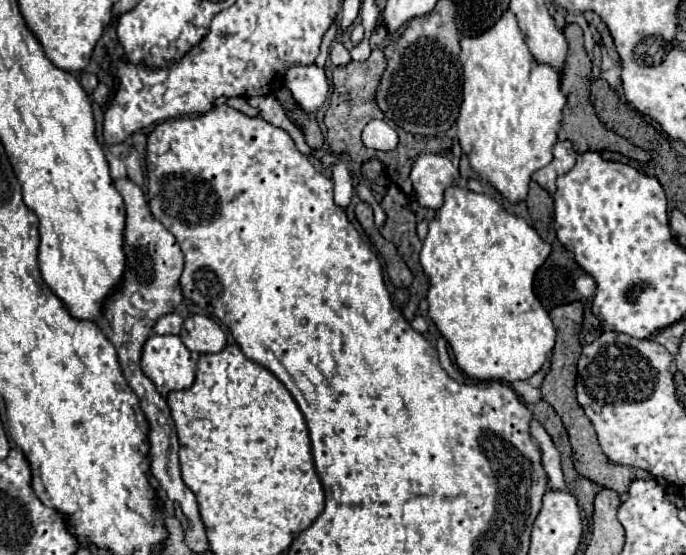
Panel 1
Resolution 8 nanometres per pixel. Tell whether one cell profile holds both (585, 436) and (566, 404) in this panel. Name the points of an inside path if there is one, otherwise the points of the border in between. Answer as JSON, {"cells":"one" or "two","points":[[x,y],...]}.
{"cells":"one","points":[[574,419]]}

